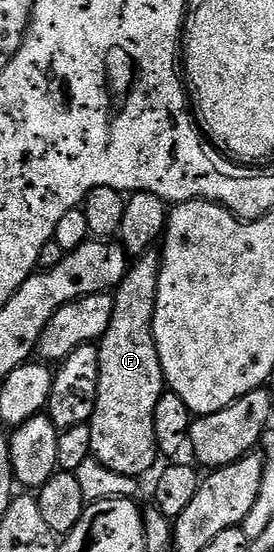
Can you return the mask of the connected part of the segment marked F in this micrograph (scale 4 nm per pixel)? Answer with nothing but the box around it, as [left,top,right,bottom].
[90,251,165,478]

